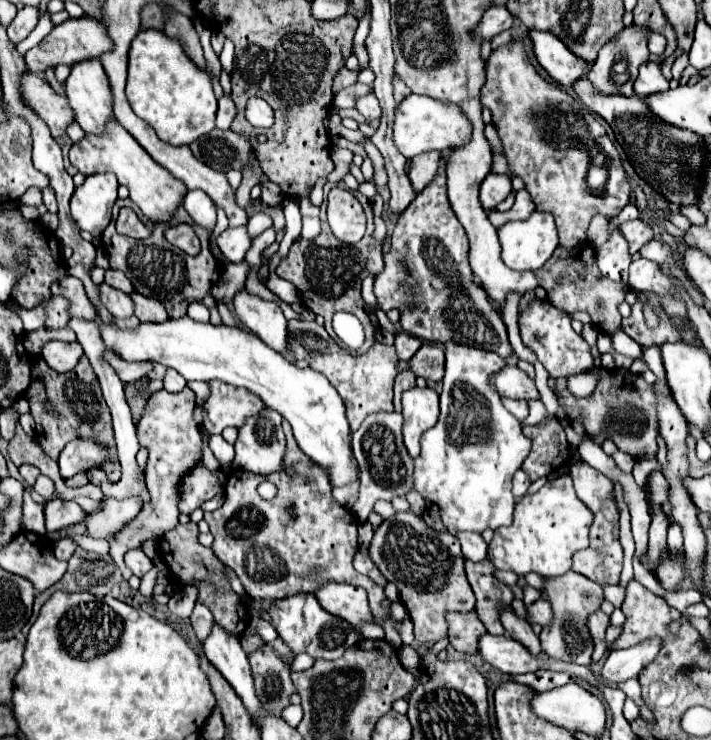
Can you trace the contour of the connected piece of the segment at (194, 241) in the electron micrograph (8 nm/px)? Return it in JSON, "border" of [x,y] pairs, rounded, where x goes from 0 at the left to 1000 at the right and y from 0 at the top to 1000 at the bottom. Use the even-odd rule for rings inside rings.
{"border":[[[253,303],[248,308],[236,308],[233,311],[233,322],[236,322],[239,330],[245,330],[248,335],[253,335],[256,341],[262,341],[267,346],[276,346],[281,341],[278,319],[264,303]]]}

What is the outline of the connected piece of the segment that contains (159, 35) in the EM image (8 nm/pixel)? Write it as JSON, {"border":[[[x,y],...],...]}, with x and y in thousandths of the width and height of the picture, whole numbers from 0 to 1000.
{"border":[[[197,41],[186,54],[177,130],[188,154],[208,165],[225,189],[245,197],[270,195],[301,176],[304,130],[293,103],[267,84],[250,54],[236,51],[225,41]]]}

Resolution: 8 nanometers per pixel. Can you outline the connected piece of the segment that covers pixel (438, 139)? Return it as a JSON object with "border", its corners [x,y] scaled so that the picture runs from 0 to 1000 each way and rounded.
{"border":[[[577,127],[560,146],[554,159],[554,195],[557,200],[571,211],[582,214],[596,205],[622,205],[622,203],[639,203],[647,197],[655,197],[664,184],[664,168],[661,162],[644,149],[641,141],[633,141],[627,135],[610,135],[605,130],[594,127]]]}

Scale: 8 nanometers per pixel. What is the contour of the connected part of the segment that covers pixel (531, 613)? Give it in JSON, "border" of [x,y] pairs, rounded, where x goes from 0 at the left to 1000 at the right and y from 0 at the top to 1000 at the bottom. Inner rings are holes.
{"border":[[[754,811],[748,814],[745,819],[740,819],[740,838],[745,843],[759,843],[759,846],[768,846],[776,841],[776,822],[774,822],[774,814],[771,811]]]}

